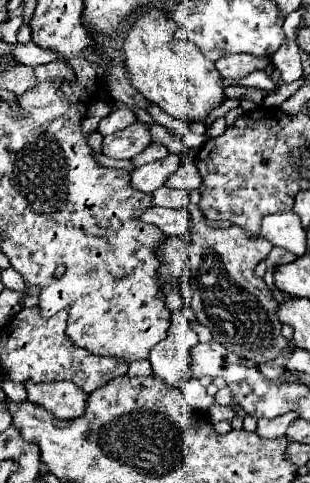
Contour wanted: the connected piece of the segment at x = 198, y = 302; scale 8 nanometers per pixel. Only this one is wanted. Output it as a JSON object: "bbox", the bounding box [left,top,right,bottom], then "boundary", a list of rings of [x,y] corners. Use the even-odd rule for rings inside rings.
{"bbox":[187,202,287,364],"boundary":[[[189,202],[187,210],[191,216],[191,226],[193,226],[191,244],[189,244],[189,282],[191,282],[191,290],[193,290],[191,308],[197,316],[197,322],[207,326],[211,330],[213,338],[219,344],[225,344],[225,348],[229,352],[237,352],[237,356],[245,356],[257,364],[275,358],[287,346],[287,340],[281,336],[281,324],[275,316],[277,302],[273,298],[273,292],[261,278],[257,278],[253,274],[253,268],[269,254],[269,250],[271,250],[269,244],[265,244],[265,240],[261,240],[261,238],[253,240],[253,233],[243,230],[237,224],[233,224],[229,228],[209,226],[197,204]]]}

